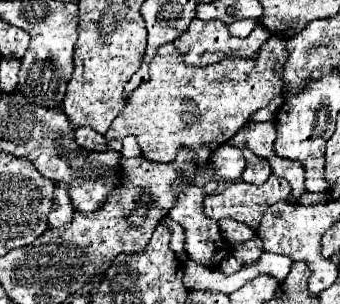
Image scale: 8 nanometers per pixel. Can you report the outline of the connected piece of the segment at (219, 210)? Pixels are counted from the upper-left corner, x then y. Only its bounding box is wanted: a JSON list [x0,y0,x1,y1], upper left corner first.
[204,175,290,229]

